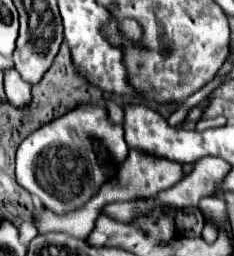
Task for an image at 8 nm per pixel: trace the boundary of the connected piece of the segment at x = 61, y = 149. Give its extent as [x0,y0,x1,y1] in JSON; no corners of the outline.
[17,104,127,212]

